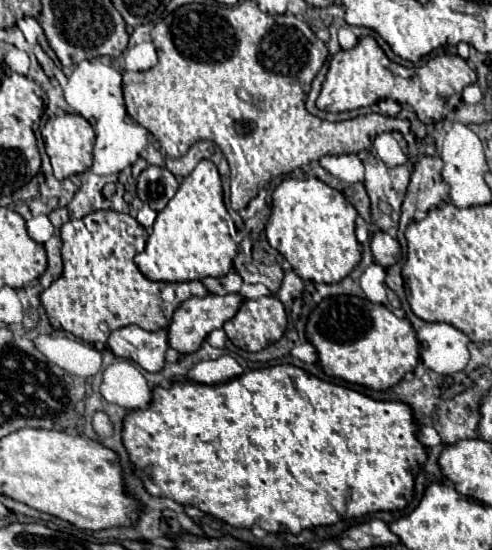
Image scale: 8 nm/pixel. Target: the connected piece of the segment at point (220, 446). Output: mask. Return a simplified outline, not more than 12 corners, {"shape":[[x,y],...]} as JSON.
{"shape":[[291,366],[155,386],[151,496],[299,534],[401,510],[403,402]]}

